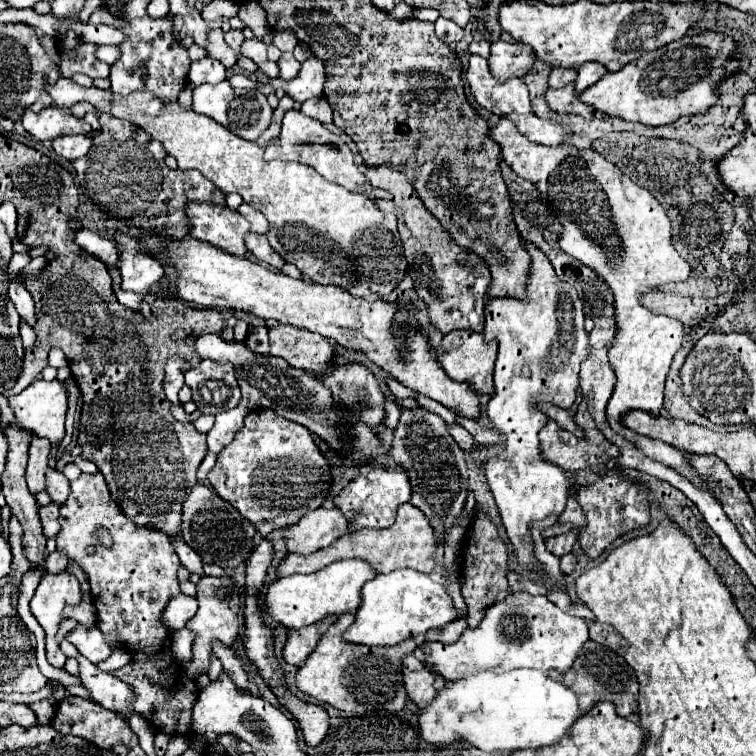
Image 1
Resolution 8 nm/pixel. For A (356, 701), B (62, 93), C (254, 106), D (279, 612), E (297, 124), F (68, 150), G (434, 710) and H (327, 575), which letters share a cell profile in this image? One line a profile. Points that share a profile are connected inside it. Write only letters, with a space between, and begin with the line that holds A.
A
B
C
D H
E
F
G

